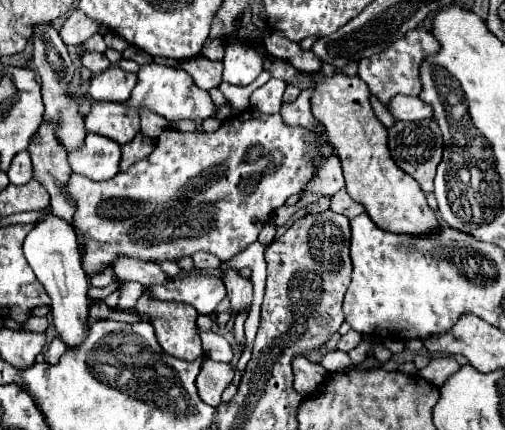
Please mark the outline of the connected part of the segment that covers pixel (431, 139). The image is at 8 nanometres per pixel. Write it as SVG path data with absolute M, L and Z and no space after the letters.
M422 119L422 121L396 121L388 129L388 149L394 159L394 163L412 175L424 193L434 191L434 173L442 159L442 135L434 119Z

